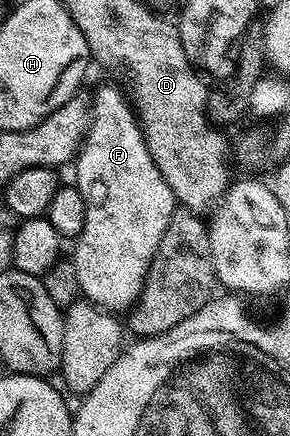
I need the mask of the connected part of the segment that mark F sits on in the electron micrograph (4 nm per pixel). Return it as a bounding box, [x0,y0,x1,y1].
[72,84,176,311]

